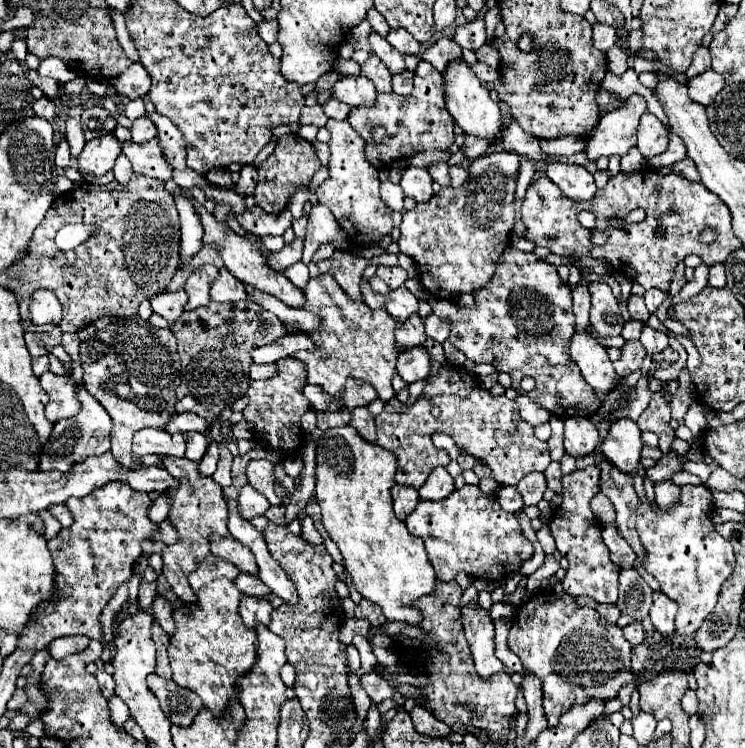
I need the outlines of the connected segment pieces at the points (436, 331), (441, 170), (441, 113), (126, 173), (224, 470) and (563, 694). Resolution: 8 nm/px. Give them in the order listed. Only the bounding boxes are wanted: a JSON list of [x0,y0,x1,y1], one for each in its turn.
[[423,314,449,342],[429,162,451,186],[347,60,455,168],[113,154,133,184],[211,444,233,486],[509,590,633,726]]

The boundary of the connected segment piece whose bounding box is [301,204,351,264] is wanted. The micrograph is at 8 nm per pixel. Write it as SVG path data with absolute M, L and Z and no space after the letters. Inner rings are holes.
M315 204L309 212L309 226L307 226L307 236L305 236L305 250L303 250L303 264L309 264L313 254L321 244L333 242L337 234L337 250L349 250L349 242L345 240L345 234L341 232L341 226L333 220L333 214L321 206Z

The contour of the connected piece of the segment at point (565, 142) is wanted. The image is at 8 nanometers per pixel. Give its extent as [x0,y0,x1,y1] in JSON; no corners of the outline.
[541,136,585,156]

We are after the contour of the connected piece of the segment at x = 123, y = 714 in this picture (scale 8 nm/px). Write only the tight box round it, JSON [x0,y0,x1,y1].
[109,696,129,730]

